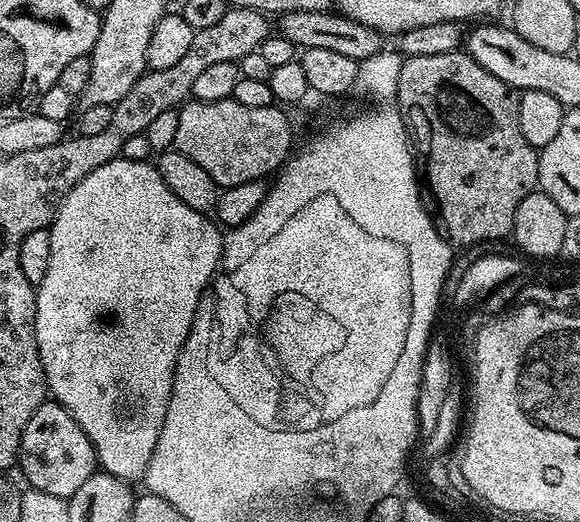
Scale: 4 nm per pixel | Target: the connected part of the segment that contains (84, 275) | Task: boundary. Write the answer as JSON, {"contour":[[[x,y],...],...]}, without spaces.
{"contour":[[[122,158],[105,162],[105,166],[97,166],[97,170],[81,178],[81,182],[77,182],[77,186],[69,190],[60,204],[55,219],[49,225],[49,231],[49,266],[35,294],[35,337],[37,350],[41,354],[41,366],[45,370],[48,393],[53,397],[54,403],[61,405],[75,419],[77,426],[81,426],[93,446],[98,467],[102,471],[128,482],[138,481],[149,466],[149,458],[153,458],[153,446],[157,446],[157,438],[165,422],[165,410],[169,410],[179,351],[181,346],[185,346],[185,338],[189,338],[189,330],[198,317],[199,303],[203,301],[209,285],[220,271],[224,233],[208,213],[185,206],[185,202],[181,202],[181,198],[177,198],[177,194],[173,194],[173,190],[165,186],[165,178],[161,178],[154,163]]]}

